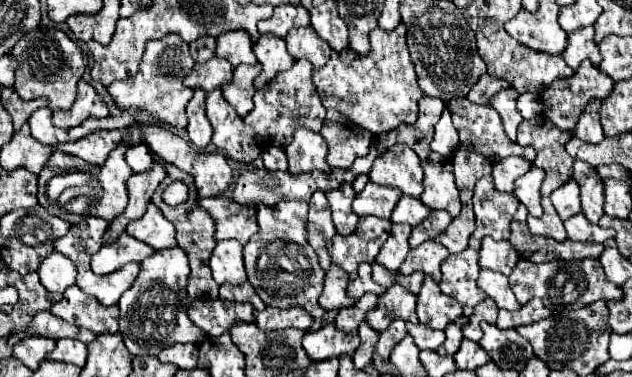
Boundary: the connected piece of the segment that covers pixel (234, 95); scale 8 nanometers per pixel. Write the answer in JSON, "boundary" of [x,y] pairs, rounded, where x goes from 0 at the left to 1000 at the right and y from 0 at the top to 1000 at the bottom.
{"boundary":[[[410,164],[400,175],[375,175],[369,191],[369,212],[350,233],[356,265],[372,286],[372,297],[381,313],[391,308],[391,297],[397,297],[400,286],[400,249],[403,249],[400,212],[410,202],[410,191],[413,191]]]}

